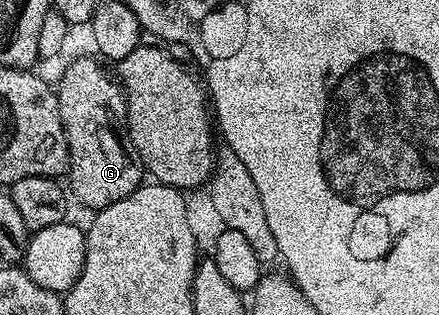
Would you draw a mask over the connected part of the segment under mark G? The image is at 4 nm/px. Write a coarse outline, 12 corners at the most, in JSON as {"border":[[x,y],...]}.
{"border":[[94,57],[56,81],[68,189],[90,211],[144,181],[126,94]]}

